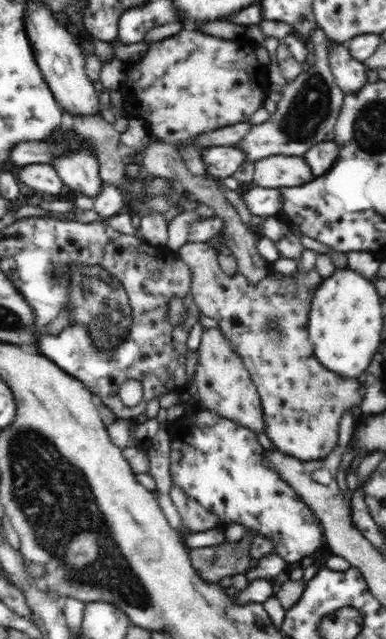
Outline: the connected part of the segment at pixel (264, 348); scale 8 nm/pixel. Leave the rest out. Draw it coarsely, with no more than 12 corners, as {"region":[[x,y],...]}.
{"region":[[207,243],[177,254],[200,313],[242,358],[265,434],[328,457],[365,385],[309,340],[313,268],[228,276]]}

